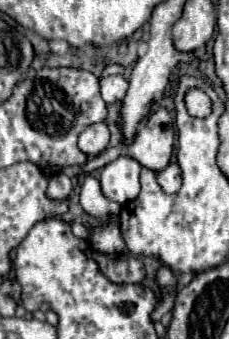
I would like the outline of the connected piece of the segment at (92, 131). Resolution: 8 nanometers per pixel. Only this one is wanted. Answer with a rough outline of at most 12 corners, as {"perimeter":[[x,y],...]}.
{"perimeter":[[105,123],[89,125],[79,135],[79,149],[101,155],[109,143]]}

